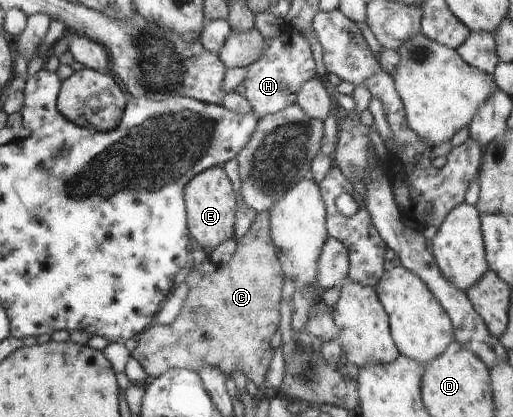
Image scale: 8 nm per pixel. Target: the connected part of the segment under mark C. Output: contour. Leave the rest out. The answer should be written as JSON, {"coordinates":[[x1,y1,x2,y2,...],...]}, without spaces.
{"coordinates":[[270,212,254,213,252,218,249,230,236,243,235,252,228,263,216,265,215,271,209,275,203,275,195,267,188,272,184,282,189,285,189,293,175,321,163,326,153,323,136,338,138,345,130,354,141,364,149,380,157,379,167,370,177,367,197,372,199,367,209,366,217,367,227,376,233,375,239,369,259,390,263,387,267,367,273,355,271,335,279,327,279,304,282,301,284,273,271,239]]}

